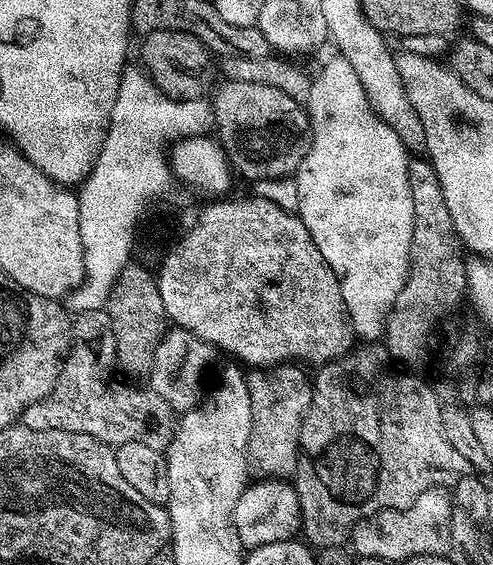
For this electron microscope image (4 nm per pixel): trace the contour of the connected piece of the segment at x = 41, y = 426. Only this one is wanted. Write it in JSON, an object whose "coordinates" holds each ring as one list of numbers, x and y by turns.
{"coordinates":[[99,308,78,313,73,320,71,348,63,361,63,369,51,391,24,410,22,427,42,432,69,430,89,434,102,444,118,446,125,442,141,442,144,446,165,450,175,435,176,413,154,391,142,392,129,385,117,375,113,322,107,311]]}

